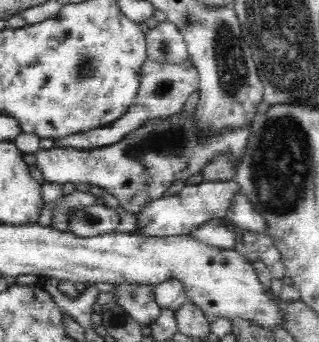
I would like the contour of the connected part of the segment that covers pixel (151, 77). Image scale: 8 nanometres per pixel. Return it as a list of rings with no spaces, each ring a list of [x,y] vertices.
[[[187,56],[182,63],[165,63],[164,60],[150,59],[142,61],[139,68],[139,88],[134,103],[122,117],[104,127],[90,128],[88,131],[78,131],[62,139],[52,139],[53,147],[74,148],[77,150],[96,150],[101,147],[113,146],[121,142],[131,132],[145,125],[148,121],[168,119],[182,112],[184,103],[196,89],[199,89],[199,73],[193,60]]]

